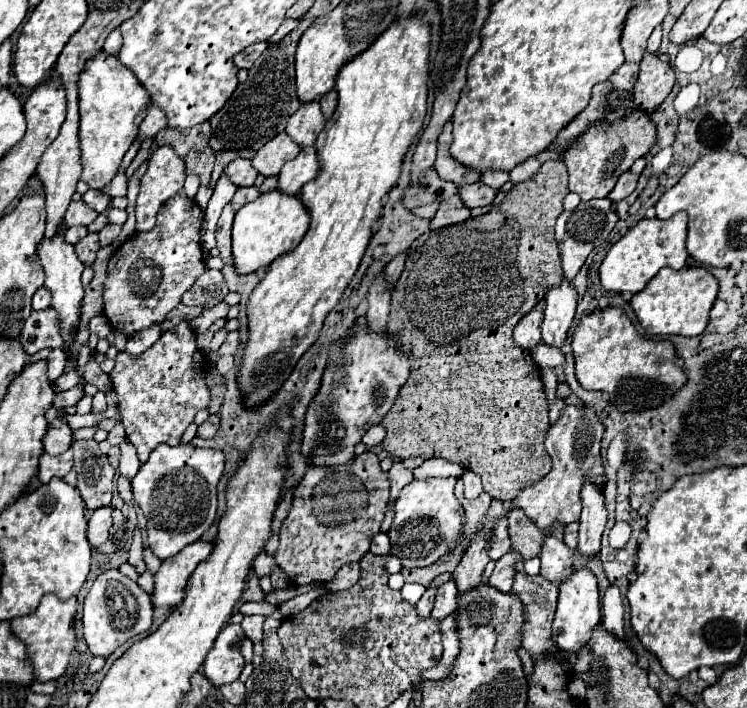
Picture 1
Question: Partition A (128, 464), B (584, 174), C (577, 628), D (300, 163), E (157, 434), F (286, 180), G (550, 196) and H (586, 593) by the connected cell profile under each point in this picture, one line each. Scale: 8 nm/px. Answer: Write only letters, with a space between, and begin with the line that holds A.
A
B
C H
D F
E
G

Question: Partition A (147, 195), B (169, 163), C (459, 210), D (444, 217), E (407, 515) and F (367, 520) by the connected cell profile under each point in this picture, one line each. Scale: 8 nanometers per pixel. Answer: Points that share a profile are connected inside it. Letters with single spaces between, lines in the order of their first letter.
A B
C D
E
F

